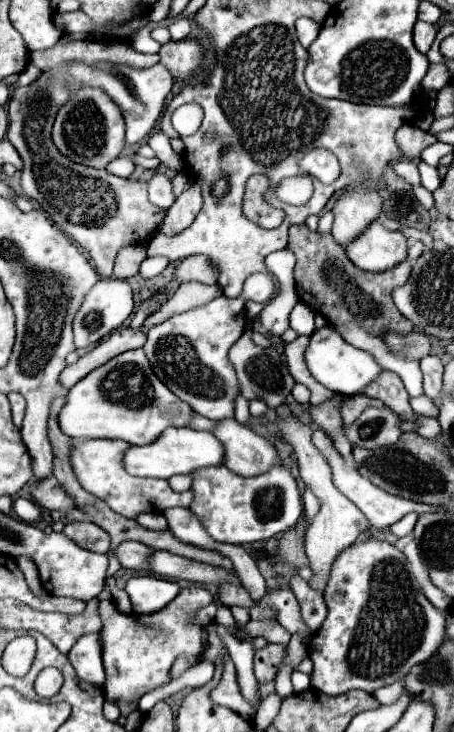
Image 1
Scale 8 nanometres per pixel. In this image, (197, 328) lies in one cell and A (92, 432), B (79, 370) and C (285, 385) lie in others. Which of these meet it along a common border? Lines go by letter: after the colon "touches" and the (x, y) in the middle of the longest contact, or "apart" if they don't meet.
A: touches (164, 383)
B: touches (145, 340)
C: touches (232, 363)

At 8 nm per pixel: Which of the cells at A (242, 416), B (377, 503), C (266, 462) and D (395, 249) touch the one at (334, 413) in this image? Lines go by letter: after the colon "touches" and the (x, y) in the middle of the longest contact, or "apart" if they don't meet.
A: apart
B: touches (330, 438)
C: apart
D: apart

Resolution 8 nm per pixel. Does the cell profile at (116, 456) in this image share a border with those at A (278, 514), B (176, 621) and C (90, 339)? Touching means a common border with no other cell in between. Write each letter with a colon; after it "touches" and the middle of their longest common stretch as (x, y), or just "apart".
A: touches (192, 497)
B: apart
C: apart

